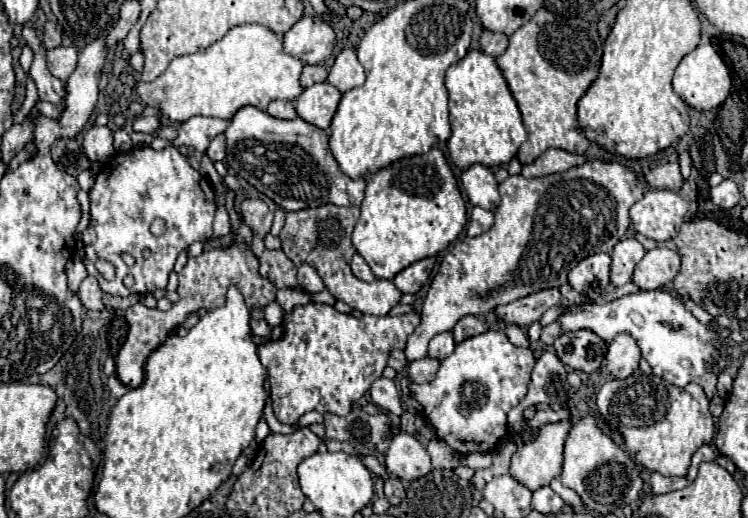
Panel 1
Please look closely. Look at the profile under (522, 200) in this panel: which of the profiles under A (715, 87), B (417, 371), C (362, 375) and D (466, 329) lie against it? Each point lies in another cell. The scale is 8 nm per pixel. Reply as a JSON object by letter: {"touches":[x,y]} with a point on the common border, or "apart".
{"A":"apart","B":{"touches":[418,359]},"C":{"touches":[414,329]},"D":{"touches":[462,317]}}

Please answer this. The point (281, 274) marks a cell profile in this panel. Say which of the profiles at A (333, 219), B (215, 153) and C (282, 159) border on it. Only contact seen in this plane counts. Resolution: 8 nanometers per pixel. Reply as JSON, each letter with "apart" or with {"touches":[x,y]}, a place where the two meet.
{"A":{"touches":[288,257]},"B":"apart","C":"apart"}

